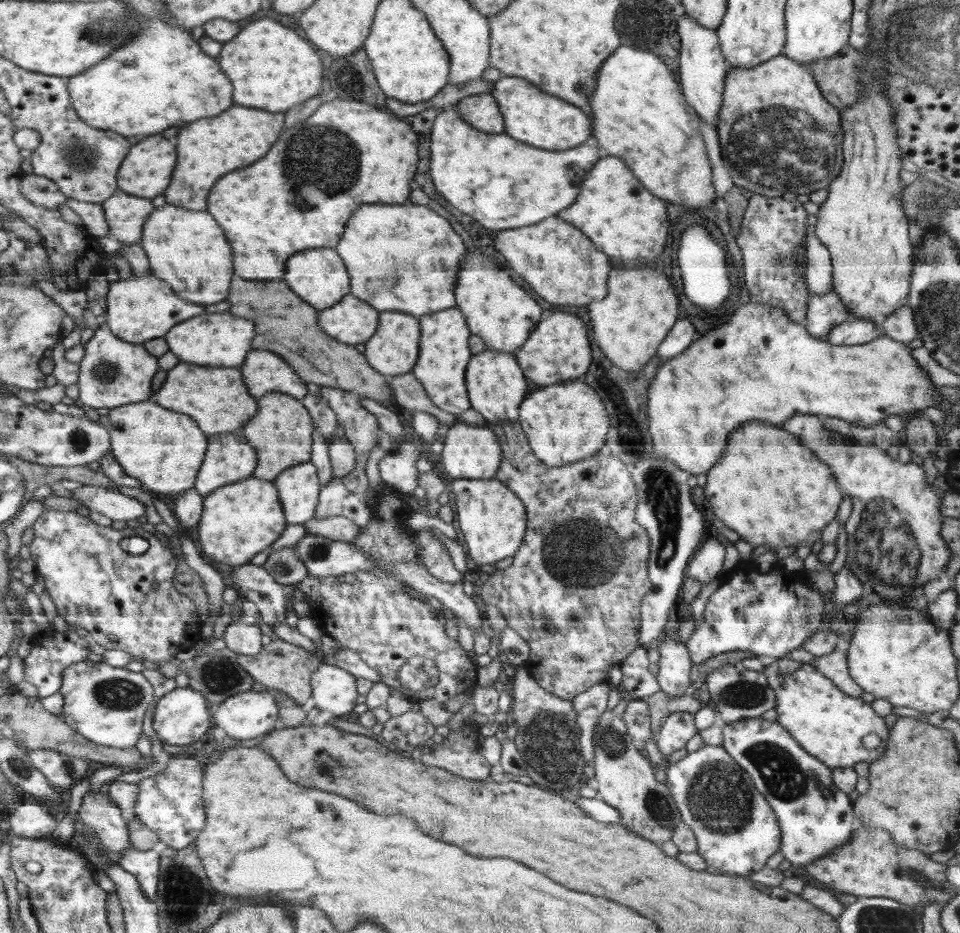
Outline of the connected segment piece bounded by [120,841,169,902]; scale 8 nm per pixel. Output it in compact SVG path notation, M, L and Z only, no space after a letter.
M161 841L150 852L140 852L140 850L130 850L126 858L121 858L120 862L124 870L132 872L138 879L140 887L146 897L154 900L158 898L158 884L161 880L162 854L168 849L168 844Z

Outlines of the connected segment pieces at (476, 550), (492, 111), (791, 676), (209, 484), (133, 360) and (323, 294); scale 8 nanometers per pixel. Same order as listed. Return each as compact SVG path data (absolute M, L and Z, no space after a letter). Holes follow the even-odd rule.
M494 478L454 479L452 492L456 498L458 528L476 565L495 565L517 555L526 532L527 512L513 489Z
M491 93L464 97L456 109L472 127L487 133L504 133L500 105Z
M790 656L769 661L763 672L768 677L770 688L777 694L776 707L773 708L777 716L775 721L792 733L794 740L811 756L817 757L829 768L852 768L861 762L873 764L883 756L889 730L884 717L874 712L872 704L839 689L814 664L797 662ZM868 734L880 737L882 744L879 748L868 750L864 747L862 738Z
M244 432L212 436L196 488L202 496L210 496L219 488L252 477L256 463L256 450L246 442Z
M108 323L102 327L85 346L87 352L81 361L78 384L80 400L88 407L110 410L150 401L154 395L154 378L160 372L160 358L148 352L144 345L133 344L118 337Z
M317 248L309 249L308 251L300 251L298 256L292 256L289 259L290 264L286 264L286 276L284 280L289 285L289 288L292 289L302 301L305 301L307 304L312 305L316 310L321 311L326 308L334 307L334 304L337 304L340 300L345 299L345 297L350 292L350 276L348 276L348 269L345 264L345 261L342 260L341 255L333 248Z

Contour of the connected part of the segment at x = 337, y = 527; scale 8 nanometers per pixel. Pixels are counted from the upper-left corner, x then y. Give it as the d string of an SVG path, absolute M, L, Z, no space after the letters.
M330 516L330 518L324 518L324 520L312 518L304 525L308 529L308 534L349 543L362 531L357 524L344 516Z

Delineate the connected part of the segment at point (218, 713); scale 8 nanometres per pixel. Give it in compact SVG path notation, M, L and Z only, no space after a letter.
M249 690L214 708L213 718L230 737L248 740L270 733L278 720L278 708L268 690Z

